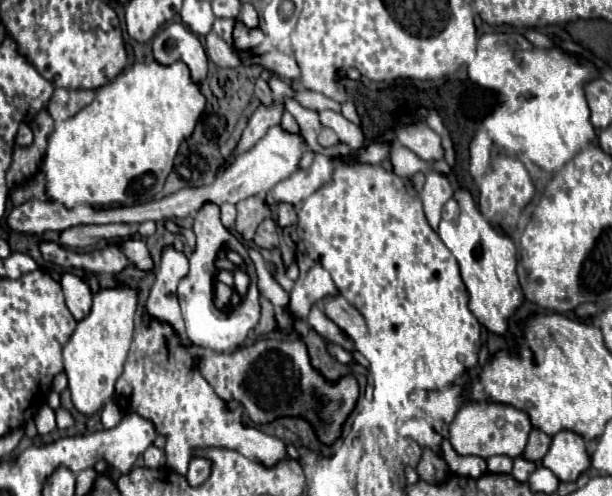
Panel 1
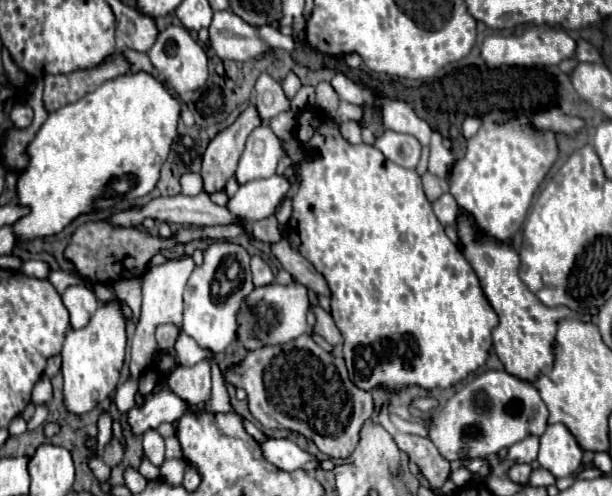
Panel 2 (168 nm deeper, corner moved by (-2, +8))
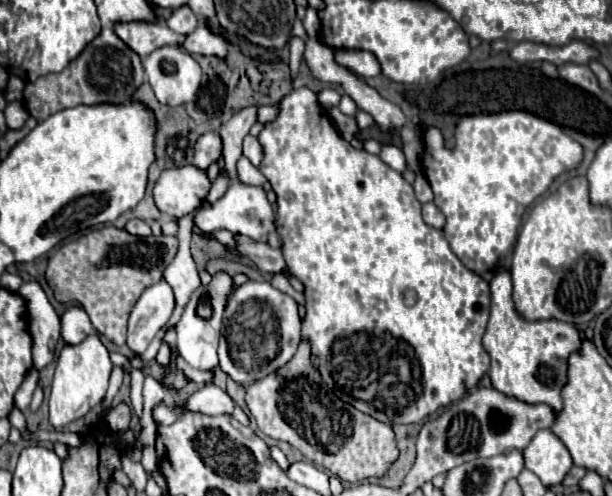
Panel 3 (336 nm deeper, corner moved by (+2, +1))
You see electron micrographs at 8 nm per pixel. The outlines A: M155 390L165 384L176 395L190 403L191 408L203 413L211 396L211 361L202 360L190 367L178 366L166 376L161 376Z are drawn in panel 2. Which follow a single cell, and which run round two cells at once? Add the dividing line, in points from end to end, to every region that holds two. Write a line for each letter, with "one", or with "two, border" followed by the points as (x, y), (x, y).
A: one

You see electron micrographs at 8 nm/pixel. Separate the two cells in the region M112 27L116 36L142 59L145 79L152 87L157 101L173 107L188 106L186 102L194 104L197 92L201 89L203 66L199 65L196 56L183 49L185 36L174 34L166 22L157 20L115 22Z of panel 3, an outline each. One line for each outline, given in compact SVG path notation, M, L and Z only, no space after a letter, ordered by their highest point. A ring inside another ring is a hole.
M157 20L115 22L112 27L116 36L141 59L149 56L155 48L163 45L183 46L185 41L185 36L174 34L166 22Z
M163 45L142 59L145 79L153 89L157 101L167 106L188 106L194 104L197 92L201 89L203 66L198 58L190 55L181 45Z

